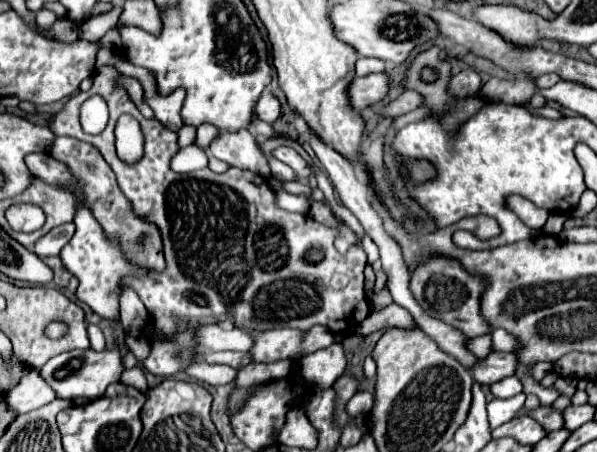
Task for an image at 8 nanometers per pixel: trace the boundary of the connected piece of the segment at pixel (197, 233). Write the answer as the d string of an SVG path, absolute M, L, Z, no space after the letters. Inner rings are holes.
M96 66L94 82L88 92L80 92L72 96L60 112L50 116L48 126L55 136L70 136L78 140L84 140L96 146L104 160L112 166L112 170L118 176L118 186L124 192L124 196L130 200L132 210L142 220L148 220L160 228L162 244L164 244L164 258L166 268L164 272L156 272L150 268L140 268L136 264L130 264L126 256L120 250L120 244L116 240L110 240L100 224L90 218L90 214L76 214L74 224L76 232L72 240L62 248L60 260L64 268L70 274L76 274L80 280L80 286L76 290L76 298L86 302L96 314L104 318L116 318L118 316L118 298L122 284L132 286L138 296L142 298L148 314L152 316L152 322L158 330L166 330L174 336L174 342L152 342L152 352L144 362L144 368L156 376L170 376L178 370L182 372L190 362L196 362L196 344L192 340L192 330L198 324L230 324L236 328L248 328L248 330L274 330L274 328L310 328L314 324L322 324L334 334L342 334L358 326L368 314L368 300L364 292L364 268L366 268L366 254L360 246L352 246L344 256L336 252L334 240L338 236L336 228L328 228L316 220L312 220L308 214L294 214L282 210L282 224L280 224L280 210L274 210L278 216L270 222L262 222L258 216L258 206L254 200L272 200L272 188L268 186L268 180L262 176L256 176L252 172L242 172L236 168L228 168L224 174L216 174L212 170L196 170L186 174L176 174L170 170L170 160L178 152L176 144L176 132L162 126L158 120L148 120L140 114L140 110L130 100L126 88L118 86L120 72L114 66ZM90 96L102 96L110 108L110 120L102 134L90 136L84 134L80 122L78 122L78 110L80 104ZM122 114L130 114L140 122L140 128L144 132L144 156L136 164L124 164L116 156L114 148L114 126L116 120ZM164 320L170 320L172 328L164 326Z

